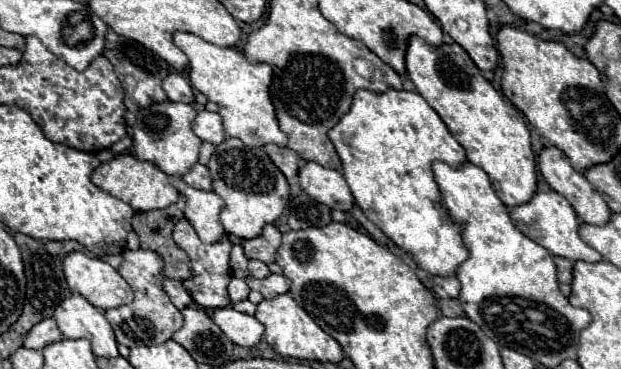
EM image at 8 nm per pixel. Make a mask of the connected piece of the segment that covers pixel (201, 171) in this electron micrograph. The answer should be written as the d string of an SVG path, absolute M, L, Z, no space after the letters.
M195 164L191 166L191 170L187 174L183 174L183 180L199 190L211 190L211 178L209 178L209 170L203 164Z

